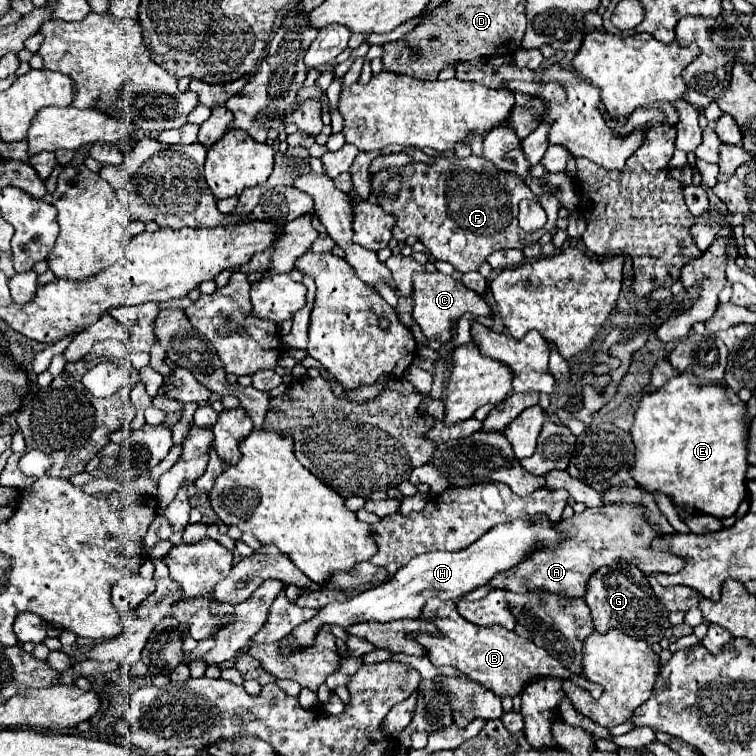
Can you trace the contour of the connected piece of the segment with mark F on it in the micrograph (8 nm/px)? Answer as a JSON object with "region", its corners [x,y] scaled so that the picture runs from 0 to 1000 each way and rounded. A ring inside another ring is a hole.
{"region":[[[579,205],[571,218],[550,213],[537,221],[508,224],[492,237],[492,250],[500,271],[524,287],[519,303],[524,319],[532,321],[537,313],[553,313],[579,345],[590,345],[611,361],[630,358],[653,332],[672,327],[690,329],[709,321],[720,308],[733,303],[733,292],[738,290],[738,284],[725,284],[725,295],[714,306],[693,308],[685,300],[685,266],[704,263],[704,253],[685,231],[659,226],[648,213],[630,205],[616,210]],[[526,229],[532,231],[532,253],[524,263],[516,263],[505,247]]]}

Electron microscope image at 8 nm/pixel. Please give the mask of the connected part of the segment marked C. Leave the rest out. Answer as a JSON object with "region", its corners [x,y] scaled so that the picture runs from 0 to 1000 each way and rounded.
{"region":[[[550,361],[548,364],[548,422],[556,430],[558,440],[569,451],[593,454],[598,448],[598,427],[606,425],[614,414],[624,414],[630,419],[648,419],[651,411],[646,401],[627,385],[616,382],[608,372],[590,366],[585,361]]]}

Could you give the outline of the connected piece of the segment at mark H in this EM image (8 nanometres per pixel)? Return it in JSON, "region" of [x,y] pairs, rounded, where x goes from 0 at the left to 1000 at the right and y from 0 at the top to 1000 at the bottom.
{"region":[[[717,684],[709,692],[677,689],[677,692],[656,694],[640,710],[635,710],[635,716],[624,718],[619,726],[601,729],[601,731],[595,731],[595,729],[561,731],[561,734],[545,739],[540,747],[534,747],[524,761],[519,761],[505,774],[492,776],[476,787],[468,787],[455,798],[442,795],[439,800],[426,803],[410,821],[386,832],[386,837],[370,848],[368,861],[376,869],[381,869],[386,864],[394,864],[394,861],[413,856],[421,835],[429,827],[460,829],[468,824],[487,824],[487,821],[511,824],[511,821],[521,821],[521,819],[556,819],[566,792],[582,792],[582,795],[598,792],[598,795],[603,795],[611,787],[622,784],[624,779],[643,774],[656,758],[688,745],[693,737],[698,737],[698,731],[704,731],[704,726],[709,721],[728,721],[728,718],[738,716],[741,705],[730,697],[733,694]]]}

